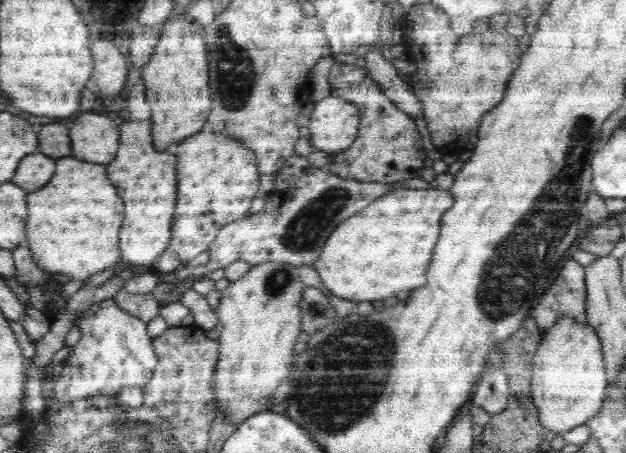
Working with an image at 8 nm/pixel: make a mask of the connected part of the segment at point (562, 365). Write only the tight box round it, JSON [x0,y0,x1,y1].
[530,316,608,434]

